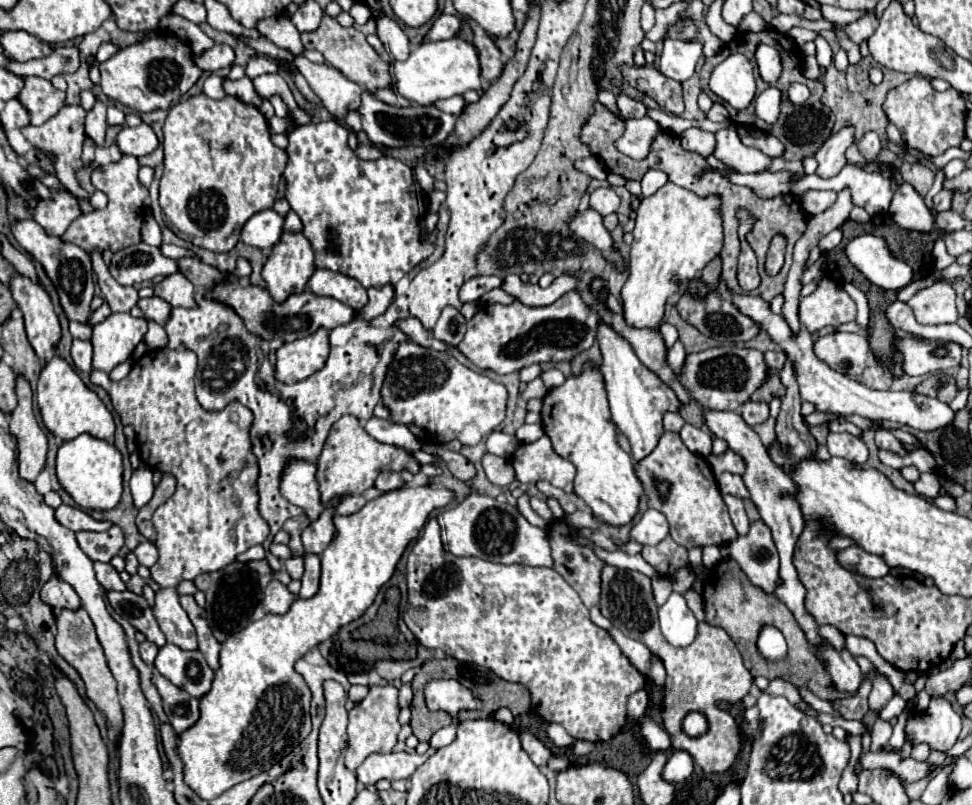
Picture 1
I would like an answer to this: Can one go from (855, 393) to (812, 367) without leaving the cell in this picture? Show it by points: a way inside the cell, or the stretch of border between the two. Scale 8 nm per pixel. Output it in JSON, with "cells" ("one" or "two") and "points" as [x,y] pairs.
{"cells":"one","points":[[835,384]]}

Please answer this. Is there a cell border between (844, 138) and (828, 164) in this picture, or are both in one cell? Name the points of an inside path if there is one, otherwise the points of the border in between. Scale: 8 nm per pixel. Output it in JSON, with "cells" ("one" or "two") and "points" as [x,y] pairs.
{"cells":"one","points":[[836,150]]}

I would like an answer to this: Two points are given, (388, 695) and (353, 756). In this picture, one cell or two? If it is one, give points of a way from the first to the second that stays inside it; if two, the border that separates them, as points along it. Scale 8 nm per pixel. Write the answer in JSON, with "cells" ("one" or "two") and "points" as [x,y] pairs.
{"cells":"one","points":[[378,730]]}

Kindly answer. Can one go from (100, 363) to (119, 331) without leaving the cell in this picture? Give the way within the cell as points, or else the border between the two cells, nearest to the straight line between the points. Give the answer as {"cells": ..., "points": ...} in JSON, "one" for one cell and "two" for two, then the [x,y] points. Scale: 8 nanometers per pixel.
{"cells":"one","points":[[106,342]]}

